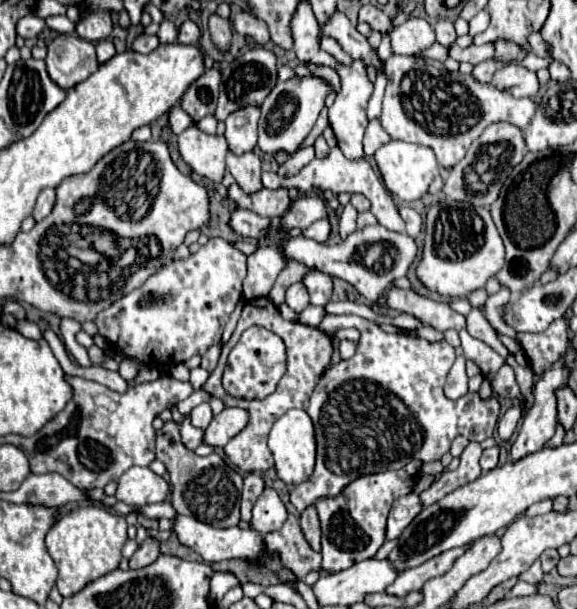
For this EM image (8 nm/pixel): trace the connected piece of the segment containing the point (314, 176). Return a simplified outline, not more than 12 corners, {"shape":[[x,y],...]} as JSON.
{"shape":[[339,148],[309,162],[297,176],[263,172],[265,188],[361,192],[381,226],[405,224],[383,180],[365,158]]}

